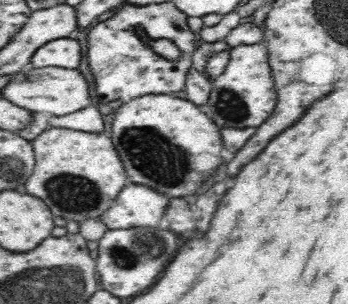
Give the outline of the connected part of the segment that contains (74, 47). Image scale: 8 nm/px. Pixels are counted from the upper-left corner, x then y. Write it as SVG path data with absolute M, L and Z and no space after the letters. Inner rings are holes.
M63 38L55 39L43 45L38 53L31 57L32 68L58 67L77 69L81 65L83 51L81 43L77 39Z

